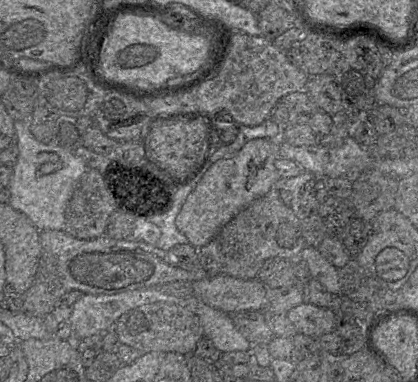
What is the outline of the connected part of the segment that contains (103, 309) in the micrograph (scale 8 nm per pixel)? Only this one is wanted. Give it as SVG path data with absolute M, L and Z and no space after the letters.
M157 287L125 291L113 295L85 293L72 305L72 315L70 317L72 340L80 341L95 334L104 334L113 329L122 315L139 306L156 302L178 302L181 299L184 298L176 298L166 294Z

